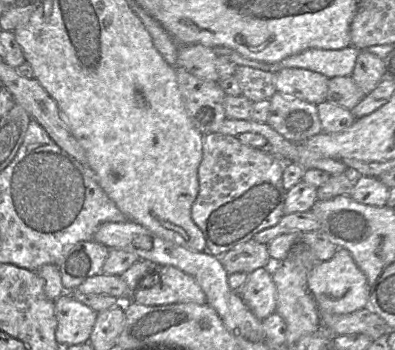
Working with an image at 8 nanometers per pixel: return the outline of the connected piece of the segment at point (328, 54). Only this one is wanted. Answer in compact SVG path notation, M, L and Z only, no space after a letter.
M353 45L338 49L307 49L299 54L284 58L277 63L264 63L248 59L235 51L237 66L249 66L262 71L277 73L284 68L303 68L327 78L351 76L360 50Z

